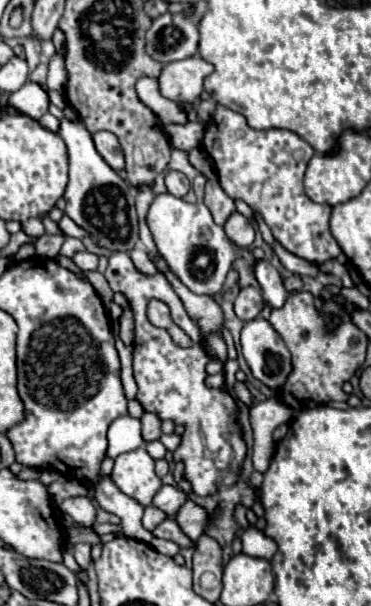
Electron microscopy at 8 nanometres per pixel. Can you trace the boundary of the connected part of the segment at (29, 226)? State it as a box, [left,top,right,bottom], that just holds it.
[22,218,45,239]

